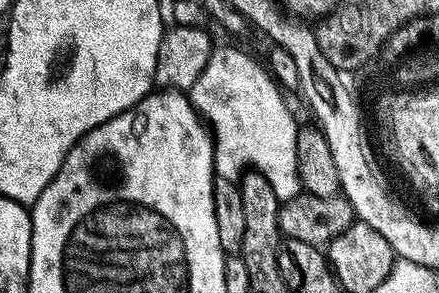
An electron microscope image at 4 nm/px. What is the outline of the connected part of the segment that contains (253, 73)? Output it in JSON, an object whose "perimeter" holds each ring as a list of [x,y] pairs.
{"perimeter":[[[217,45],[213,49],[206,66],[195,80],[190,89],[192,106],[196,113],[206,123],[212,135],[212,165],[216,178],[225,178],[239,183],[241,174],[251,169],[257,170],[270,182],[274,188],[274,196],[280,198],[281,203],[288,202],[301,193],[298,152],[296,151],[296,134],[298,123],[288,107],[285,91],[281,89],[275,78],[272,77],[267,65],[256,58],[251,58],[244,50],[236,46]]]}

